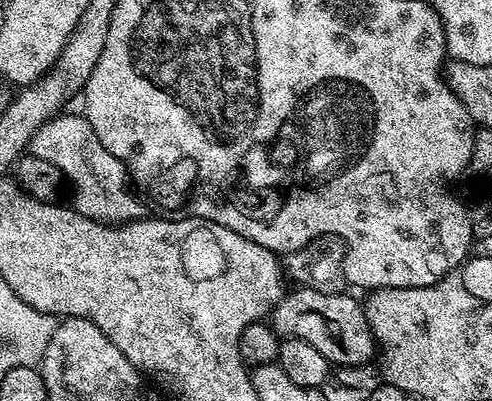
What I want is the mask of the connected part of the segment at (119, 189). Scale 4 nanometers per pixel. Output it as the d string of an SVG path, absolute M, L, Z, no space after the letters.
M71 111L60 112L33 134L29 144L30 156L46 159L60 169L69 185L75 188L73 208L76 213L110 226L138 221L144 216L145 205L129 184L127 168L101 147L101 139L97 139L97 131L93 131L86 117L78 112L67 112Z

